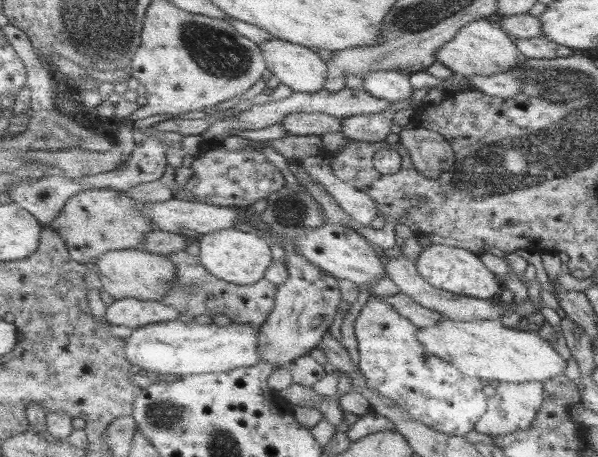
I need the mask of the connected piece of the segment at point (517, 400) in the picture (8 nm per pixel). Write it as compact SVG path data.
M529 381L522 383L502 382L496 393L489 399L488 412L481 418L476 430L487 435L504 435L524 432L533 428L545 404L544 382Z

